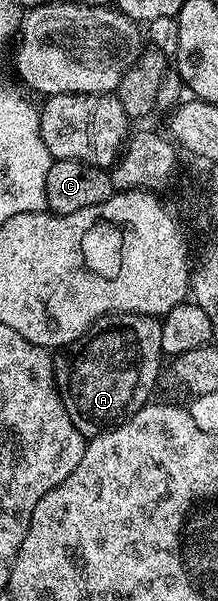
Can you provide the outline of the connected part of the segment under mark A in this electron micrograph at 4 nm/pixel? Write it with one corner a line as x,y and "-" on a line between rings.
112,313
103,317
92,332
82,340
69,346
70,362
66,365
65,403
68,419
72,419
72,427
80,431
84,438
98,437
117,425
122,425
136,411
140,411
151,400
154,384
158,381
158,372
164,369
164,354
160,335
162,323
154,317
146,317
143,313

